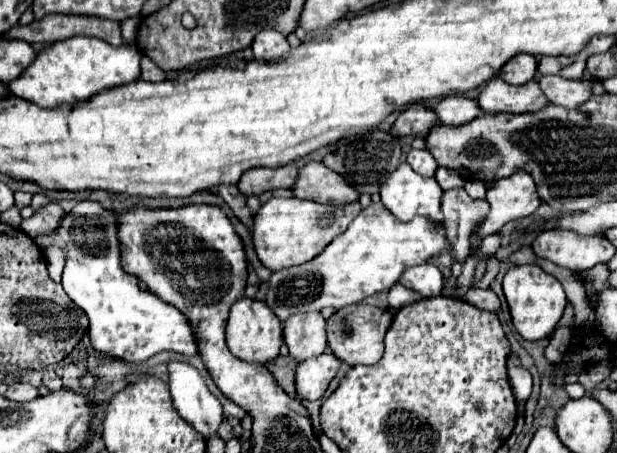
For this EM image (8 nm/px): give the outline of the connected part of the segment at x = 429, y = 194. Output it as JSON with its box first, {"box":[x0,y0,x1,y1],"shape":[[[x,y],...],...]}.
{"box":[381,162,443,224],"shape":[[[403,162],[383,184],[381,184],[381,202],[385,204],[385,208],[391,210],[391,214],[395,214],[399,220],[409,222],[415,216],[423,216],[427,220],[431,220],[433,224],[443,224],[443,212],[441,212],[441,196],[443,190],[437,184],[435,178],[425,178],[419,176],[417,172],[413,172],[413,168]]]}

